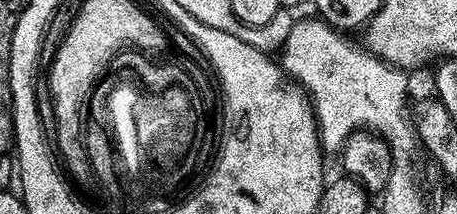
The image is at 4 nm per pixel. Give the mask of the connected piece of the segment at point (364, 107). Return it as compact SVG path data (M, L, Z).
M320 19L313 20L300 21L291 27L286 37L286 54L280 61L287 74L312 98L323 146L327 150L341 150L346 136L359 127L369 127L382 135L400 128L407 74L356 55L331 26Z

